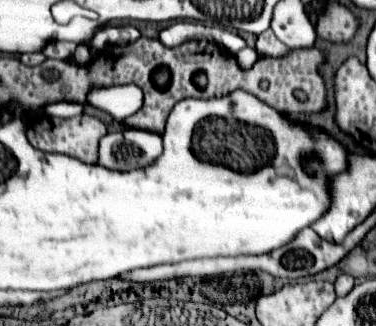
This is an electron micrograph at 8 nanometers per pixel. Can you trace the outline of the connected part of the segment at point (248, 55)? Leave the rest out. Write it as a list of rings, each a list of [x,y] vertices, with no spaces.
[[[243,48],[243,50],[237,52],[235,56],[237,56],[237,61],[244,70],[251,68],[251,66],[259,60],[259,54],[257,54],[253,48]]]

